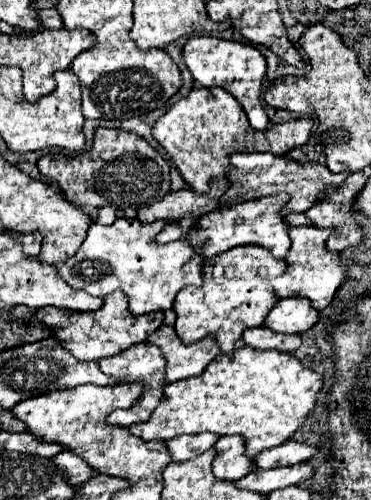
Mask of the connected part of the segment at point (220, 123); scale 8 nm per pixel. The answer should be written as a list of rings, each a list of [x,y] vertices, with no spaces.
[[[192,88],[188,96],[180,98],[162,118],[156,120],[156,124],[152,126],[152,136],[166,150],[170,162],[178,168],[184,182],[194,192],[208,192],[210,178],[228,174],[228,154],[234,154],[234,152],[286,154],[294,148],[300,148],[302,144],[306,144],[310,138],[310,130],[312,130],[310,118],[296,118],[296,120],[290,120],[284,124],[272,124],[270,128],[258,132],[252,126],[248,126],[248,118],[244,114],[242,106],[236,102],[236,98],[230,92],[226,92],[224,88]]]

